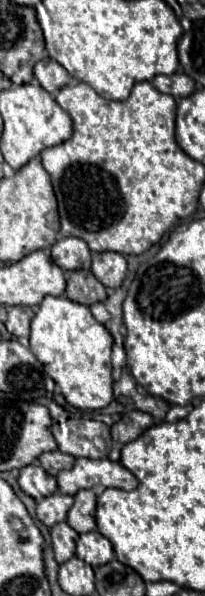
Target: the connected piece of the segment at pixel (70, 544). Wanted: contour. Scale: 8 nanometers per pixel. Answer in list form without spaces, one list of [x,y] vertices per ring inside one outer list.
[[[58,523],[50,529],[50,535],[52,535],[52,549],[56,563],[64,563],[72,559],[76,553],[78,533],[68,523]]]

